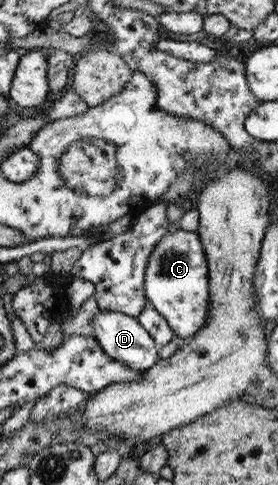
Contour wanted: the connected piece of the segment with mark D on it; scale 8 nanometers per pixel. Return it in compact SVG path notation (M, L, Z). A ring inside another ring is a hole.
M99 310L91 321L91 326L93 338L99 343L104 353L109 355L109 358L141 371L148 369L157 362L158 346L137 322L137 319L120 312Z

